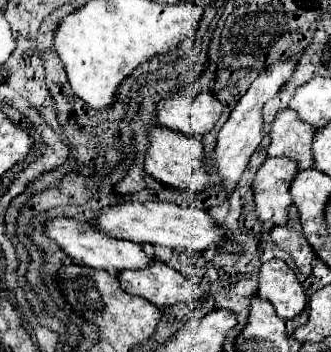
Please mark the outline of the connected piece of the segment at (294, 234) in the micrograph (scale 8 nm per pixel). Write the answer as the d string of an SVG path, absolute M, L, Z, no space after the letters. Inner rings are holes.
M295 205L289 209L289 223L273 227L271 239L275 241L275 245L279 249L287 251L293 257L293 261L297 263L297 267L303 275L307 275L307 277L313 275L315 253L309 247L307 239L303 237L303 229L301 229L301 221L299 221L299 209Z

